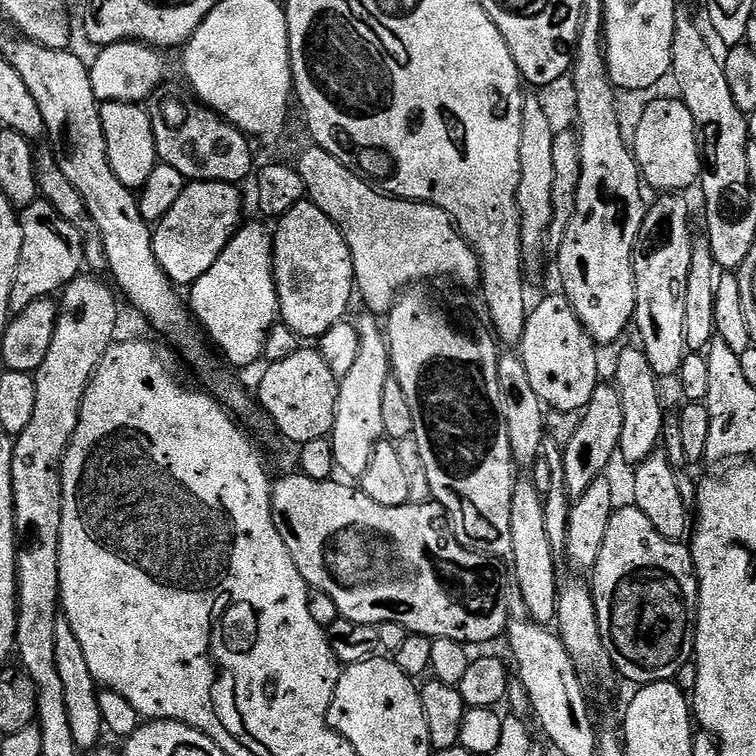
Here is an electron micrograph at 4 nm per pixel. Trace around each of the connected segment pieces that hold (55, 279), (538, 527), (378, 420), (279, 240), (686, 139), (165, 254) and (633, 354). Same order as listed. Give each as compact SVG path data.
M38 198L29 208L23 209L22 215L19 217L20 229L22 230L22 254L18 258L18 270L14 274L14 286L10 290L10 308L13 313L26 310L26 306L30 306L36 300L46 300L55 297L64 287L75 280L77 276L81 275L82 269L85 267L84 263L84 243L80 241L80 231L74 226L70 226L70 222L66 222L54 210L54 206L50 206L43 198Z
M517 479L512 485L510 498L510 542L512 554L510 565L516 571L515 591L522 594L526 610L539 624L551 625L556 619L556 606L561 581L556 581L558 556L552 551L549 535L546 534L544 496L532 484L531 479Z
M363 314L355 317L358 332L358 358L350 374L339 377L338 398L336 399L336 417L332 427L331 442L334 450L334 462L337 469L348 478L358 478L370 466L374 446L385 439L382 426L382 390L390 378L392 357L388 351L385 329L375 315Z
M307 198L299 200L275 224L272 273L280 303L279 319L296 336L312 342L349 315L348 303L352 296L354 300L356 282L352 255L335 222Z
M680 98L650 101L636 124L636 137L631 137L630 147L643 183L657 188L657 193L684 194L701 179L701 148L694 117Z
M198 180L185 183L182 194L178 197L178 202L174 202L170 214L166 214L166 218L162 218L160 223L155 225L152 234L154 258L158 262L158 266L162 266L164 273L172 279L173 284L191 286L198 278L202 278L202 274L206 274L206 270L210 270L210 266L214 266L218 254L222 254L225 246L232 241L233 234L242 224L242 219L240 220L240 190L237 185L223 184L222 182Z
M624 348L616 360L616 380L614 386L622 398L622 438L619 459L629 466L635 466L661 447L664 434L666 405L660 399L660 382L646 358L643 348Z

